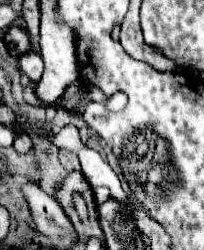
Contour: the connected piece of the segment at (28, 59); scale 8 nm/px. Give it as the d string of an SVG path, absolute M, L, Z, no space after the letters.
M26 51L26 53L20 55L18 63L20 63L22 75L26 75L32 83L38 83L38 81L40 81L40 77L42 77L42 73L44 73L44 65L42 65L40 53L36 53L36 51Z

